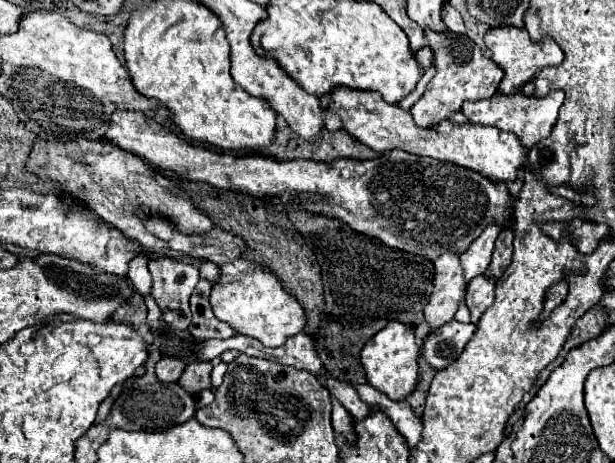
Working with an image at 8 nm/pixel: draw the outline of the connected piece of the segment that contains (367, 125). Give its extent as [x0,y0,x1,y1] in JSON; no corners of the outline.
[328,87,528,181]

